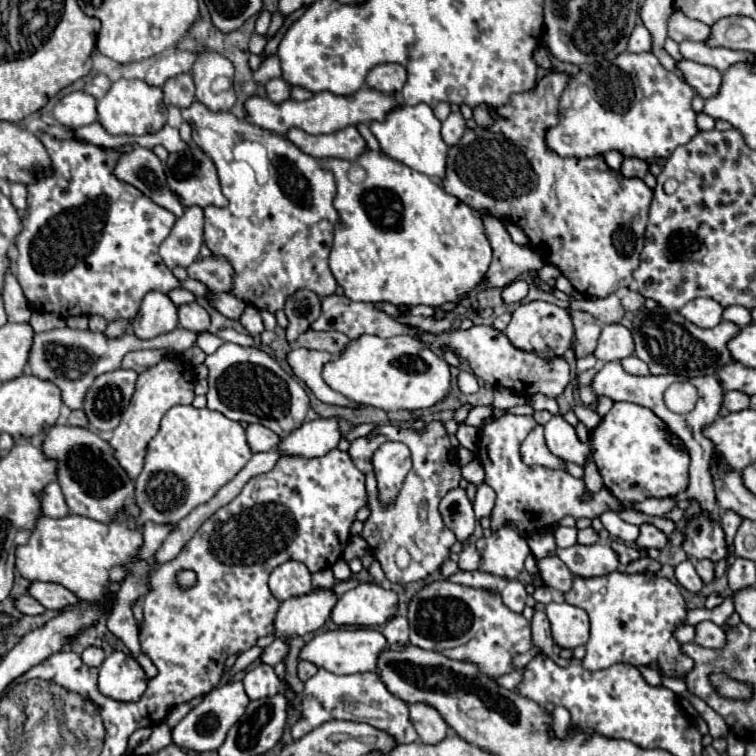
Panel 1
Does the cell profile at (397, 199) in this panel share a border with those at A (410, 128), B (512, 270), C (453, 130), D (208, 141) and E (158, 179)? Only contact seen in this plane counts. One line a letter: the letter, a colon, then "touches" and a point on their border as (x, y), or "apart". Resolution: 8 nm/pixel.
A: touches (398, 160)
B: touches (490, 248)
C: apart
D: touches (336, 221)
E: apart

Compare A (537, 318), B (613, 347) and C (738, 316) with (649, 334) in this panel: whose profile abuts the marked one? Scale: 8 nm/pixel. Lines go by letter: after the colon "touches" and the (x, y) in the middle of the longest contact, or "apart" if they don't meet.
A: apart
B: touches (633, 341)
C: touches (732, 322)

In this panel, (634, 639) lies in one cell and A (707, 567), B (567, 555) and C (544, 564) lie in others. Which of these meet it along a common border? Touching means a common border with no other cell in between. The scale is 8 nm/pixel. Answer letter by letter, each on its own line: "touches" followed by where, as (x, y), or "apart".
A: apart
B: touches (596, 576)
C: touches (571, 585)

